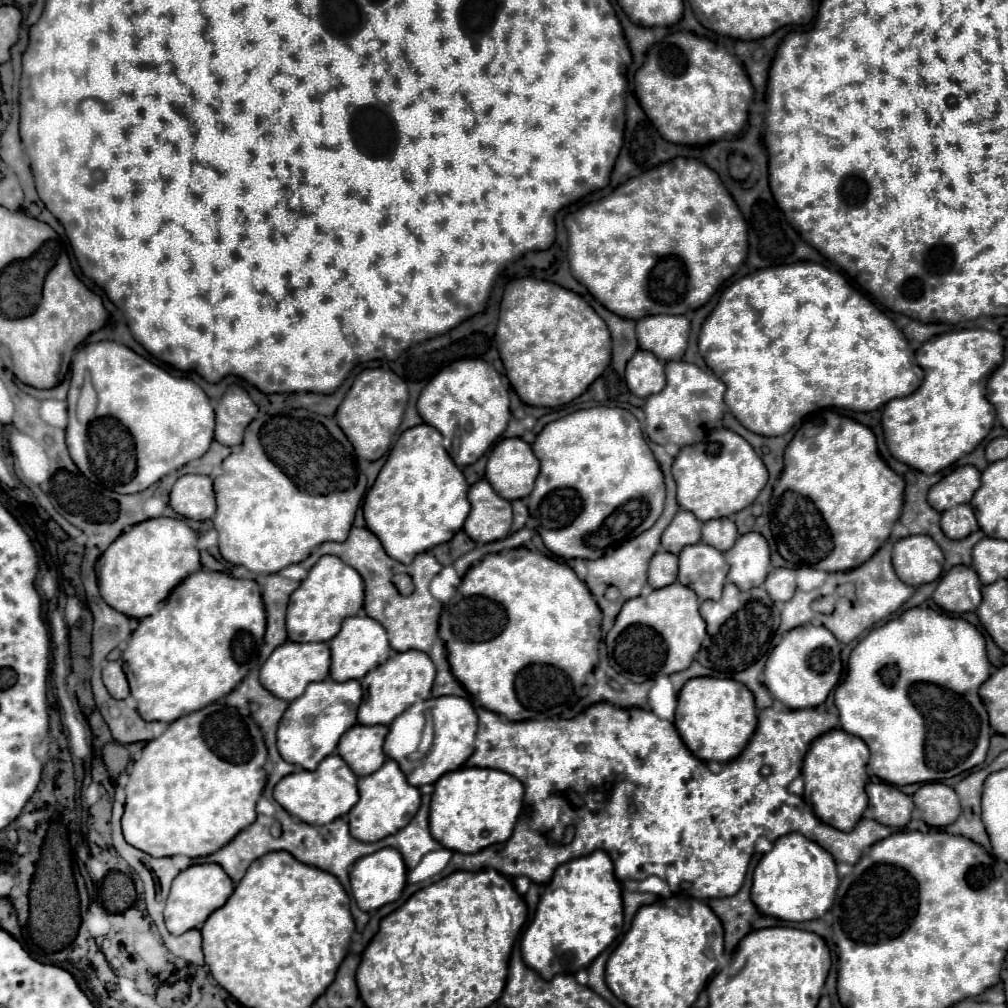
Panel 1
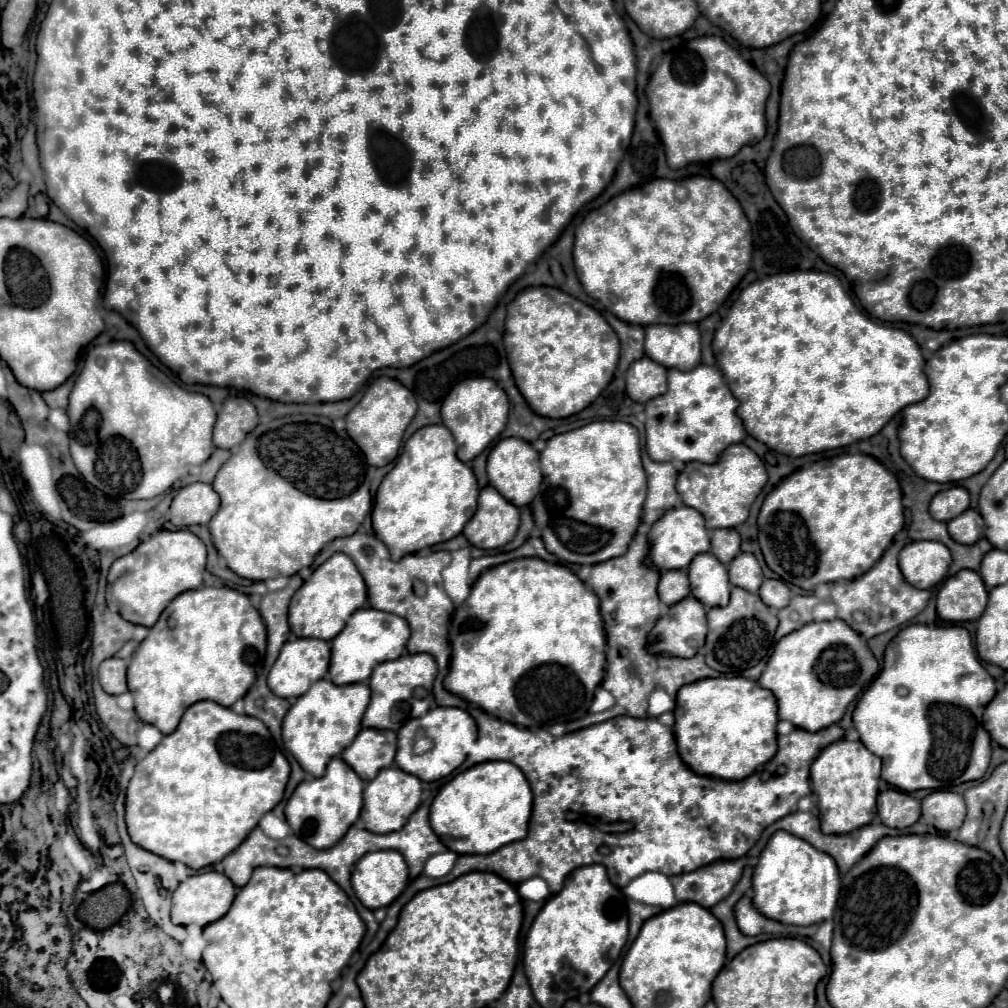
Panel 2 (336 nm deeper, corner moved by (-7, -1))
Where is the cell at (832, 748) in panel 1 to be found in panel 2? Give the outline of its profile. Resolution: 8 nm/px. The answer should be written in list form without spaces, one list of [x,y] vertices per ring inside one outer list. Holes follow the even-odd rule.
[[[838,740],[826,746],[810,766],[811,789],[818,796],[824,834],[846,834],[870,824],[876,812],[880,782],[880,758],[862,742]]]

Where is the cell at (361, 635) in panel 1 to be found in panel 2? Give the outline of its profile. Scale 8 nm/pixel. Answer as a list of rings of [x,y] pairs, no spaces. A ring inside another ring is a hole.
[[[374,608],[356,610],[344,630],[332,640],[332,660],[330,660],[330,680],[334,684],[354,684],[370,678],[372,668],[380,662],[396,660],[406,652],[406,642],[410,638],[408,622],[396,614],[380,612]]]

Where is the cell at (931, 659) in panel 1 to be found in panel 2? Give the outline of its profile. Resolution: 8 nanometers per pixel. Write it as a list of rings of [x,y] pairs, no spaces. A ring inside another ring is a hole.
[[[910,624],[886,646],[882,670],[858,700],[852,722],[864,746],[882,758],[884,782],[904,792],[922,788],[948,790],[964,782],[980,780],[988,770],[992,746],[990,734],[982,724],[982,712],[994,694],[996,682],[978,662],[970,632],[966,628]]]

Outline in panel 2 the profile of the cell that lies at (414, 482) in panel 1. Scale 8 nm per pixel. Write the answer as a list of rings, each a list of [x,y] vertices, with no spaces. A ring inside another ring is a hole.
[[[442,424],[426,426],[414,432],[414,436],[404,444],[404,452],[398,458],[396,466],[384,476],[378,492],[376,492],[376,502],[372,510],[372,528],[376,538],[380,538],[388,550],[394,562],[402,560],[408,554],[414,554],[422,548],[446,542],[454,536],[458,536],[466,522],[474,516],[476,512],[476,500],[478,500],[478,482],[472,472],[472,468],[464,462],[458,460],[456,456],[456,442],[450,434],[450,430]]]

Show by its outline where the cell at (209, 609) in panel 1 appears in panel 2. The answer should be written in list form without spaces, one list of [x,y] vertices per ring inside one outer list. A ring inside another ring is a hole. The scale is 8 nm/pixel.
[[[202,586],[200,590],[204,592],[184,592],[166,606],[160,620],[150,628],[150,634],[140,642],[128,664],[128,690],[134,696],[136,714],[140,716],[140,720],[156,726],[162,734],[170,734],[178,726],[186,708],[200,700],[212,700],[220,706],[232,706],[248,692],[248,688],[256,680],[254,666],[258,662],[264,662],[266,626],[260,612],[252,606],[250,598],[226,586]]]

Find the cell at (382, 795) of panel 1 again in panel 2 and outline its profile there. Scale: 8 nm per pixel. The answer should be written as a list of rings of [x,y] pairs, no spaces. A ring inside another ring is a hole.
[[[398,766],[384,768],[374,780],[366,782],[364,786],[364,808],[362,808],[364,814],[360,814],[360,824],[376,834],[400,830],[400,826],[404,826],[404,822],[408,822],[408,818],[418,808],[420,796],[422,796],[422,784],[416,776],[404,774]]]

